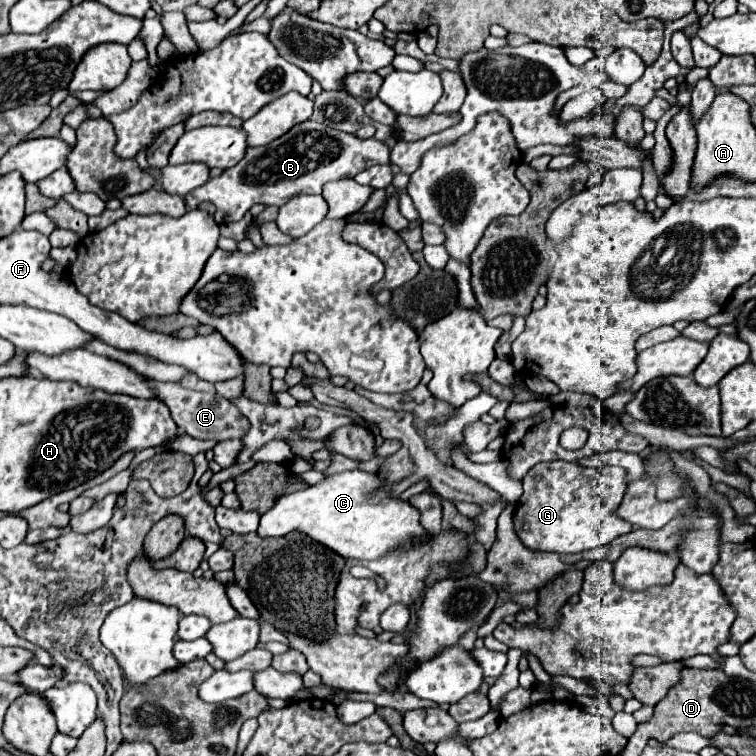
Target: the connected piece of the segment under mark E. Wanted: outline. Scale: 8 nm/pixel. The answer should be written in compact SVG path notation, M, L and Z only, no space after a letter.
M156 380L150 386L158 394L158 398L170 408L170 414L172 414L174 422L178 424L178 428L194 438L220 442L220 440L228 440L228 438L242 438L250 428L248 420L238 412L238 408L232 406L226 398L222 398L218 394L194 392L194 390L182 388L180 384L164 384L164 382L156 382Z

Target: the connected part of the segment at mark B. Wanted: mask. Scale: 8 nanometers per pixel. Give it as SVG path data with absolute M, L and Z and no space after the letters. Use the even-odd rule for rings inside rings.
M306 120L290 128L278 140L266 146L248 146L246 156L232 168L226 168L220 176L210 178L204 186L184 196L188 208L196 208L200 202L212 202L216 206L216 222L238 222L254 204L282 206L298 194L320 194L322 184L338 178L354 178L374 164L388 164L390 150L384 142L374 138L360 140L354 134L326 128L314 120Z

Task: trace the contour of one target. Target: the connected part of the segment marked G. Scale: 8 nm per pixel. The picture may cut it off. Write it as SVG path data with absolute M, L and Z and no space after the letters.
M564 460L540 462L524 476L524 494L516 502L514 528L518 538L530 550L548 552L582 552L634 530L620 516L614 516L614 508L626 494L628 480L626 470L618 466L606 468L584 468L578 462L570 464Z

